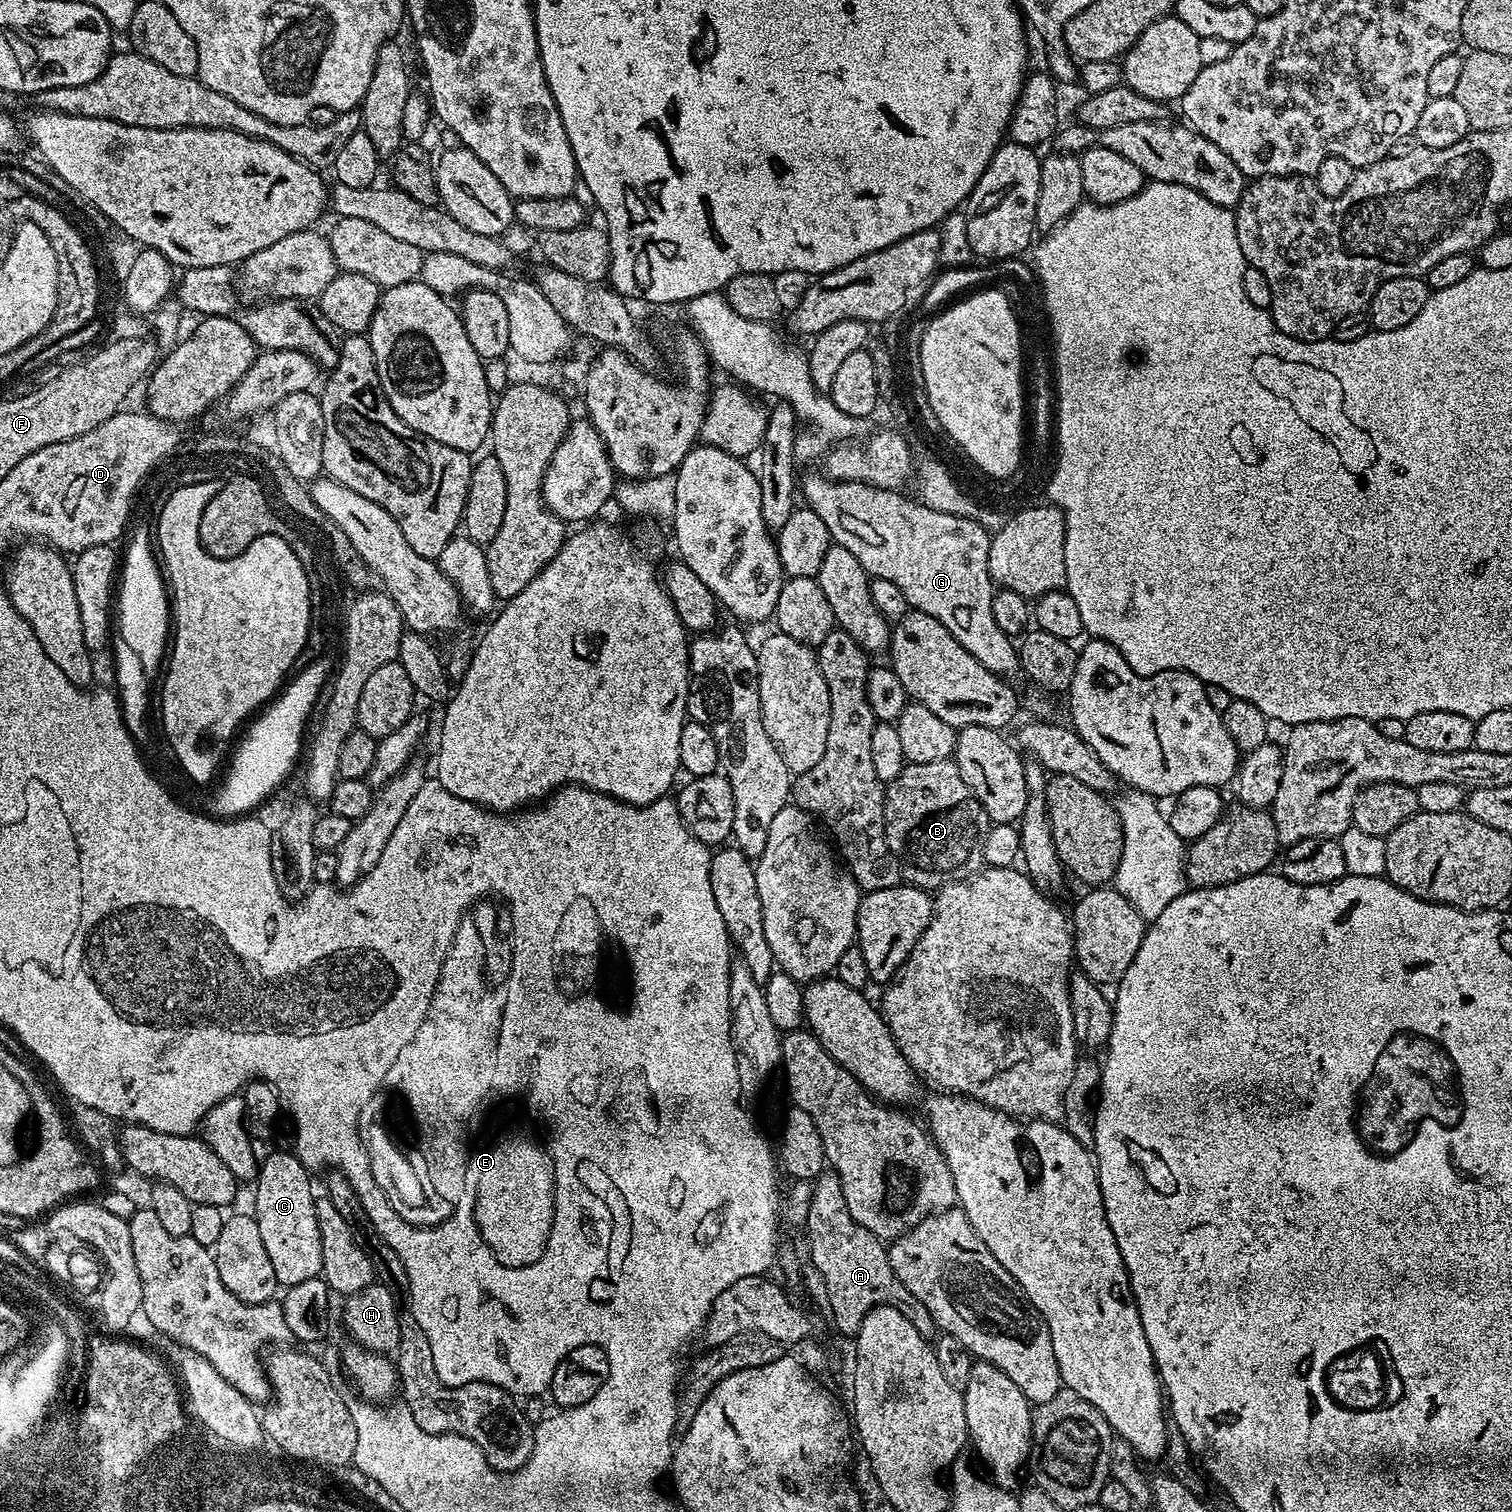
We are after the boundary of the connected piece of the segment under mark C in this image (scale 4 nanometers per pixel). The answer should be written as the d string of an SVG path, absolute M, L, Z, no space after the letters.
M288 1150L288 1152L272 1152L268 1157L263 1157L260 1160L260 1175L254 1181L254 1187L256 1187L256 1209L254 1209L254 1215L258 1222L258 1230L262 1233L262 1242L266 1245L266 1254L270 1254L270 1266L274 1266L276 1282L280 1286L306 1282L306 1278L314 1278L322 1273L322 1242L320 1241L318 1218L316 1217L317 1197L315 1195L312 1196L312 1180L308 1176L311 1176L309 1169L305 1168L303 1162L296 1157L295 1151Z

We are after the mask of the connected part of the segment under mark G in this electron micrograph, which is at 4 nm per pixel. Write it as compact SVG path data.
M817 472L810 473L805 480L803 477L803 503L812 508L822 522L826 522L826 530L833 541L846 546L846 550L850 550L850 554L862 562L869 577L886 578L896 583L902 594L906 594L909 609L938 618L938 622L942 622L942 626L954 634L958 646L974 654L974 658L978 658L978 662L982 662L982 666L986 666L986 670L994 675L1012 678L1015 672L1021 671L1017 645L998 627L998 622L994 622L994 585L988 573L992 536L987 527L970 517L928 509L919 499L912 497L911 500L903 496L905 493L900 490L878 488L875 484L864 484L860 480L833 480Z

